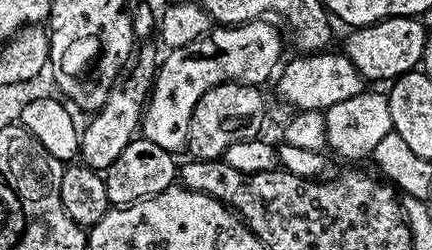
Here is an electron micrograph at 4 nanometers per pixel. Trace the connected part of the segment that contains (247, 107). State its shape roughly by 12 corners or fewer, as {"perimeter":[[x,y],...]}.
{"perimeter":[[224,81],[195,103],[188,156],[224,158],[260,138],[258,86]]}

